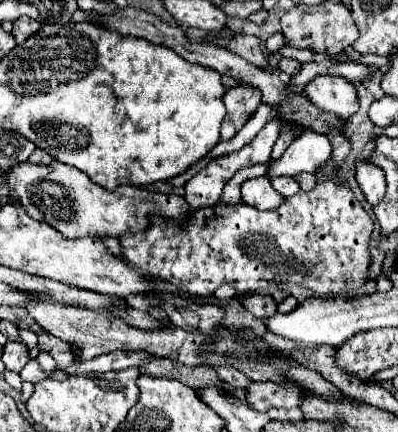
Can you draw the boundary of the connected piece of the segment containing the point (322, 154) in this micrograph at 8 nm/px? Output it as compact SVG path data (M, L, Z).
M306 130L286 148L276 160L276 166L268 166L266 176L296 176L300 172L316 174L330 158L330 150L332 146L324 134Z

